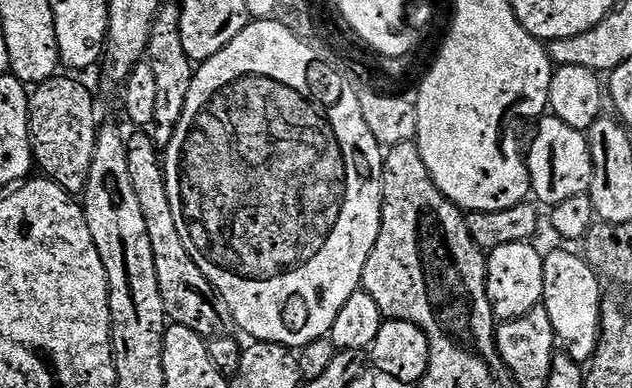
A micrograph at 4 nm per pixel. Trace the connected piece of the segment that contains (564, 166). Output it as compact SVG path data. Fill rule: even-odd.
M556 117L550 119L550 123L545 123L538 129L537 140L533 143L533 152L528 152L527 162L532 198L538 204L556 205L580 195L590 194L595 155L593 159L593 151L578 128L569 127Z

